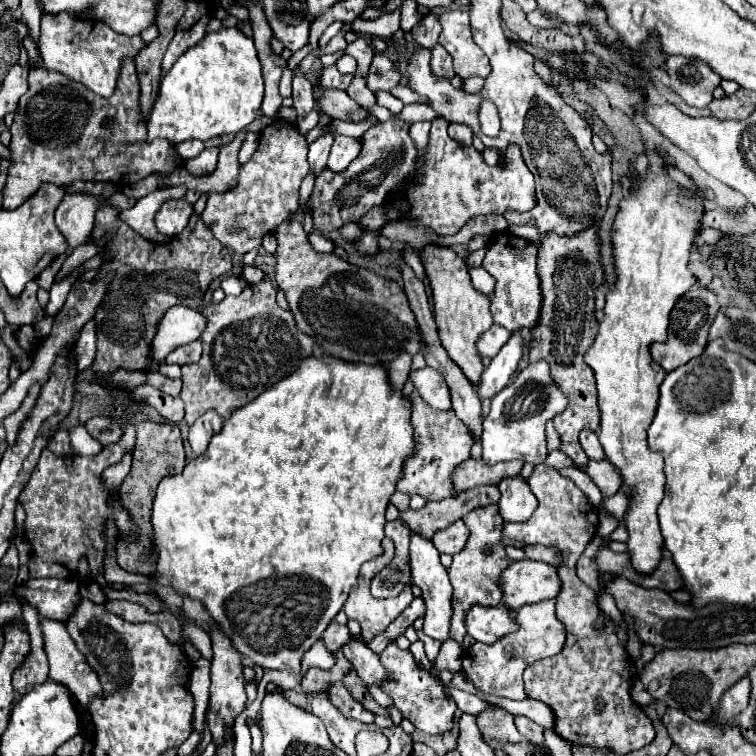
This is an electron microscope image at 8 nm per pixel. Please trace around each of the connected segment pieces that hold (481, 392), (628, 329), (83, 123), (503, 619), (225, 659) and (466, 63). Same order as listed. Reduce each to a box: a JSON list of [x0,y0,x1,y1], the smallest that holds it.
[[476,334,522,400],[584,172,704,574],[2,58,178,210],[466,606,516,644],[206,630,246,746],[438,8,490,78]]

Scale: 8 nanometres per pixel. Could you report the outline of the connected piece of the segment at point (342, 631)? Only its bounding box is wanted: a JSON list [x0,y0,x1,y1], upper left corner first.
[322,622,350,652]

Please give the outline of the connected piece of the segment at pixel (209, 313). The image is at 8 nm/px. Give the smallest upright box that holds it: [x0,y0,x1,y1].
[182,274,314,422]

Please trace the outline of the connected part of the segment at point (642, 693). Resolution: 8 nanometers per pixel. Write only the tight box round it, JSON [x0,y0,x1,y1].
[631,676,655,705]

